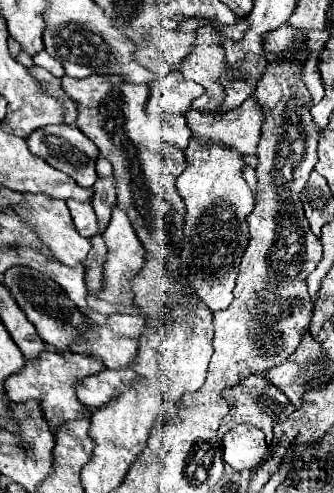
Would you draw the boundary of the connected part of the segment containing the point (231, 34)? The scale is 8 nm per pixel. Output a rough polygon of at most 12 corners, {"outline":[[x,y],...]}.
{"outline":[[238,18],[236,24],[224,26],[222,34],[230,40],[240,40],[246,30],[246,18]]}

